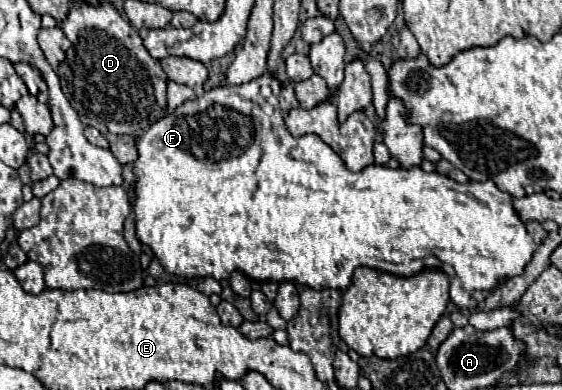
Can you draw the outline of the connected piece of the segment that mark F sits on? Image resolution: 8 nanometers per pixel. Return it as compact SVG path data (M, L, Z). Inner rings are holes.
M264 73L262 77L244 83L244 85L222 85L214 87L200 97L182 103L176 111L158 119L142 137L136 139L138 159L134 161L134 227L136 237L148 245L154 255L158 257L160 265L178 277L212 277L216 281L228 279L232 271L242 271L250 279L256 281L296 281L300 285L308 285L312 289L338 289L344 291L350 285L352 273L356 267L366 265L378 271L386 271L398 277L412 277L418 275L422 269L442 269L450 277L450 301L460 309L472 309L478 305L478 293L488 295L492 293L502 281L522 275L526 263L532 259L536 251L536 243L532 235L526 231L526 225L518 217L516 209L512 207L512 195L502 193L492 181L478 183L456 183L440 173L426 173L420 167L412 169L388 169L384 165L370 165L358 173L346 169L344 161L318 137L318 135L304 135L294 139L282 119L276 91L280 91L280 83L270 75Z

